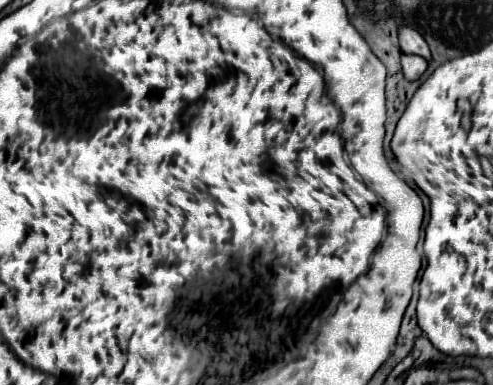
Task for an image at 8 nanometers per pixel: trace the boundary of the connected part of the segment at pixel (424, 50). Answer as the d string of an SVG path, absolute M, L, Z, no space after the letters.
M403 26L399 30L399 40L401 40L401 50L403 54L417 54L423 56L427 62L431 62L431 52L427 42L423 40L423 36L415 30L411 30L409 26Z

